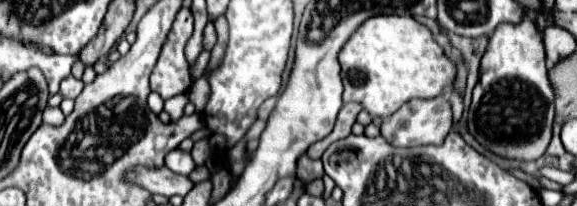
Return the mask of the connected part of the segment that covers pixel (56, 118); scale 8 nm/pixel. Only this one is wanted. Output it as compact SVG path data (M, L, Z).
M47 107L45 111L43 111L43 123L47 123L47 125L61 125L65 121L65 115L61 113L61 109L59 107Z

